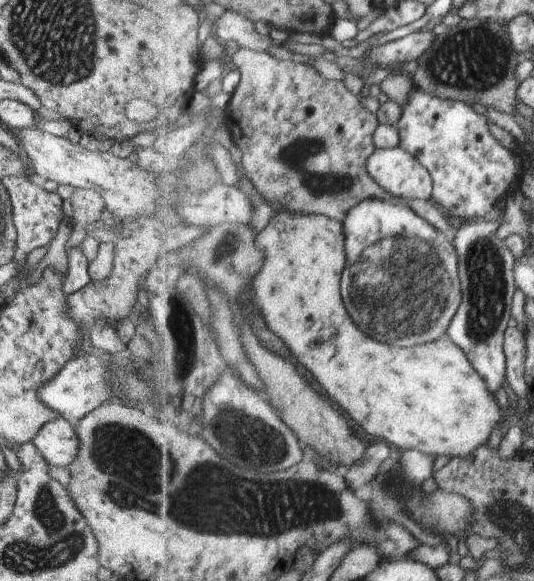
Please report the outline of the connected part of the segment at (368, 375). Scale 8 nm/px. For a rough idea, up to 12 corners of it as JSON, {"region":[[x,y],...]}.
{"region":[[339,220],[257,235],[268,328],[364,431],[461,458],[504,423],[448,335],[366,337]]}

